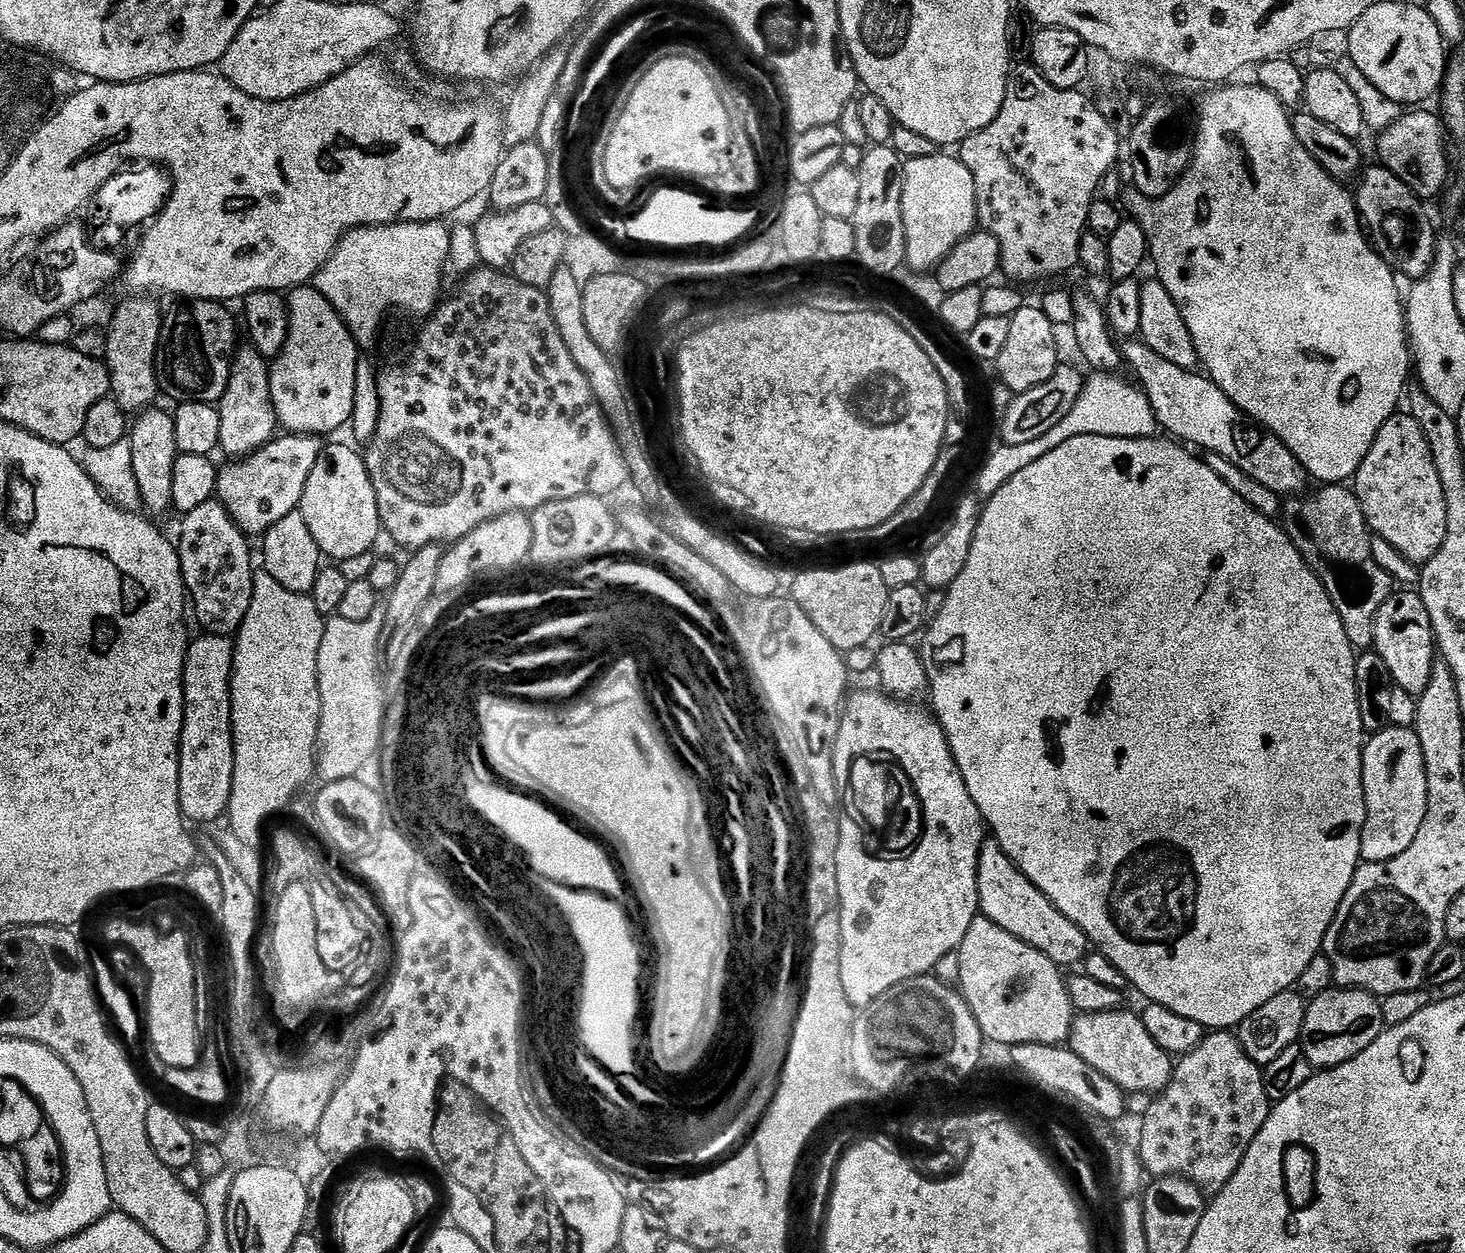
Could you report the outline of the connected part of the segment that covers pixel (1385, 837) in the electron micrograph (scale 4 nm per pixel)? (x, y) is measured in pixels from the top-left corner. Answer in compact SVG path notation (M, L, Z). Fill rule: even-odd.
M1389 726L1384 732L1373 735L1364 745L1364 797L1366 798L1366 822L1362 830L1360 858L1365 864L1386 862L1398 858L1422 827L1422 818L1426 818L1426 766L1422 758L1422 742L1418 742L1412 728Z

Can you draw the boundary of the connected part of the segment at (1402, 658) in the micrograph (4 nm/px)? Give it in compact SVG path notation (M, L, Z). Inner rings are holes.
M1393 591L1392 597L1385 602L1382 610L1378 610L1374 651L1386 662L1395 687L1408 691L1415 698L1422 694L1422 690L1426 690L1426 686L1430 683L1432 667L1438 663L1438 649L1436 647L1436 635L1432 633L1432 627L1430 626L1430 614L1426 614L1426 606L1422 602L1419 591Z

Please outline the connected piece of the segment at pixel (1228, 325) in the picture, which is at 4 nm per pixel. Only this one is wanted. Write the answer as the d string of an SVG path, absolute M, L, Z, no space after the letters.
M1236 84L1231 86L1220 86L1212 92L1200 104L1200 129L1195 129L1194 132L1194 147L1192 150L1192 161L1190 166L1181 176L1180 181L1174 185L1163 198L1158 200L1149 200L1147 198L1136 198L1132 204L1131 215L1140 221L1142 230L1148 239L1148 251L1150 260L1156 263L1155 279L1160 281L1162 286L1166 286L1166 290L1170 294L1170 298L1174 298L1174 302L1178 306L1178 310L1182 314L1182 322L1186 322L1186 330L1190 330L1190 338L1194 338L1194 346L1196 353L1200 359L1203 371L1206 373L1209 380L1213 380L1216 385L1222 390L1222 394L1226 394L1226 398L1230 398L1230 402L1234 402L1234 406L1238 406L1238 410L1242 410L1248 415L1249 421L1255 422L1264 429L1265 432L1277 436L1282 443L1290 450L1290 454L1294 454L1294 458L1298 458L1298 462L1303 466L1305 473L1309 477L1312 476L1321 485L1340 484L1348 482L1356 475L1356 471L1362 466L1362 462L1366 458L1366 454L1370 450L1370 446L1374 446L1374 438L1378 434L1378 430L1382 430L1382 426L1391 416L1397 415L1399 406L1406 396L1406 389L1410 384L1410 369L1413 367L1414 361L1408 343L1408 325L1406 323L1406 304L1402 299L1402 288L1396 285L1398 281L1397 273L1392 271L1392 268L1386 261L1376 253L1376 249L1372 247L1361 223L1360 213L1356 211L1356 202L1351 191L1348 192L1343 183L1335 180L1330 174L1326 174L1326 170L1322 170L1322 166L1318 166L1318 162L1314 162L1314 158L1310 158L1310 154L1306 154L1306 149L1303 148L1302 142L1298 142L1298 138L1294 138L1294 126L1292 125L1292 116L1289 109L1282 106L1282 102L1278 102L1278 98L1274 98L1274 94L1270 94L1270 90L1262 90L1259 86L1248 84Z

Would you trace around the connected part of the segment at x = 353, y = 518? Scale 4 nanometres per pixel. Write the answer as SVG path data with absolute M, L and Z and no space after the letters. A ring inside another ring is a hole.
M325 443L318 462L314 462L314 470L310 470L298 510L302 518L306 518L306 526L310 526L310 534L314 534L321 553L332 562L373 551L377 547L376 539L382 536L378 498L366 462L363 455L348 444Z

